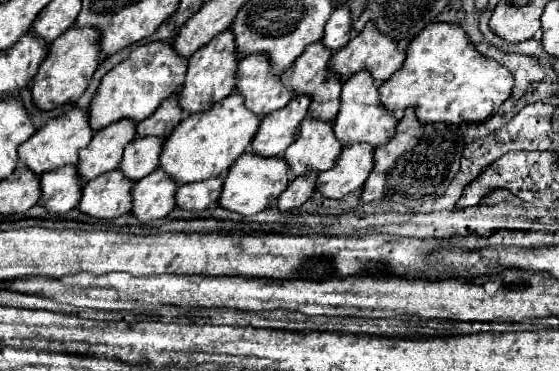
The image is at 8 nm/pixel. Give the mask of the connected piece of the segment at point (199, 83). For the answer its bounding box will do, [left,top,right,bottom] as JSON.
[179,30,237,114]

